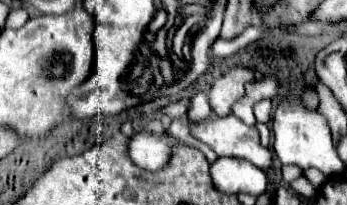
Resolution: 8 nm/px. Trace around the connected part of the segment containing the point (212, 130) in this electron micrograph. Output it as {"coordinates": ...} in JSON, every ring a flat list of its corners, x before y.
{"coordinates":[[213,116,199,122,187,122,193,138,207,144,217,156,243,158,257,168,267,170,271,166,271,152,259,144,257,128,249,128,237,116]]}

